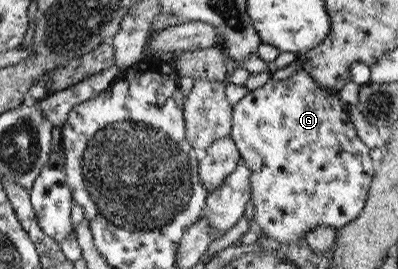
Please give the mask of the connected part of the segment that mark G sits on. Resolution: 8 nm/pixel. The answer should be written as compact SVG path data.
M297 70L288 78L280 81L270 80L266 85L249 91L242 99L240 99L234 110L234 131L231 133L231 138L234 140L235 146L239 149L241 161L252 171L252 205L255 207L253 216L254 227L264 235L272 237L274 241L282 243L282 245L290 245L298 243L304 239L308 232L320 227L320 225L332 226L336 231L350 224L352 220L360 215L360 212L366 207L367 197L370 195L370 181L372 181L372 173L374 173L374 161L370 157L370 149L362 143L362 139L356 135L356 129L350 115L342 108L339 94L326 90L324 86L320 86L319 82L312 77L312 74L306 70Z

